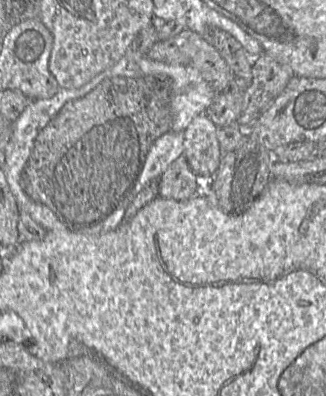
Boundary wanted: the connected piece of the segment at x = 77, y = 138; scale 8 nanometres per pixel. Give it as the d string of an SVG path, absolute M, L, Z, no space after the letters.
M115 76L108 79L103 80L99 85L97 85L92 91L84 95L83 97L73 99L68 101L62 109L59 111L59 113L54 117L37 135L36 140L34 142L34 148L32 150L32 153L26 163L25 168L23 169L20 177L20 184L23 189L23 191L34 201L38 203L44 204L52 213L53 211L59 216L59 218L73 231L81 232L84 234L100 234L101 227L109 227L114 225L116 228L125 221L125 213L129 205L132 203L134 198L138 195L138 193L142 190L143 184L140 183L140 179L138 179L138 176L140 175L146 156L148 154L148 151L153 144L153 142L161 137L163 134L171 130L171 124L172 124L172 110L171 110L171 81L167 77L163 76L141 76L141 77L126 77L126 76Z

